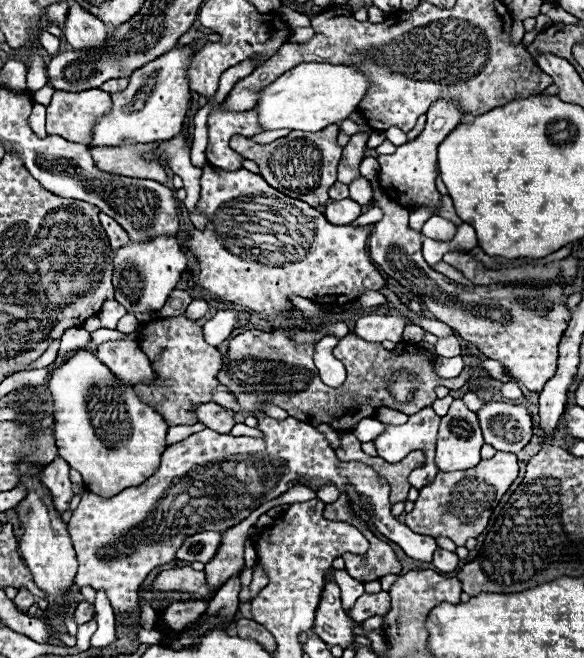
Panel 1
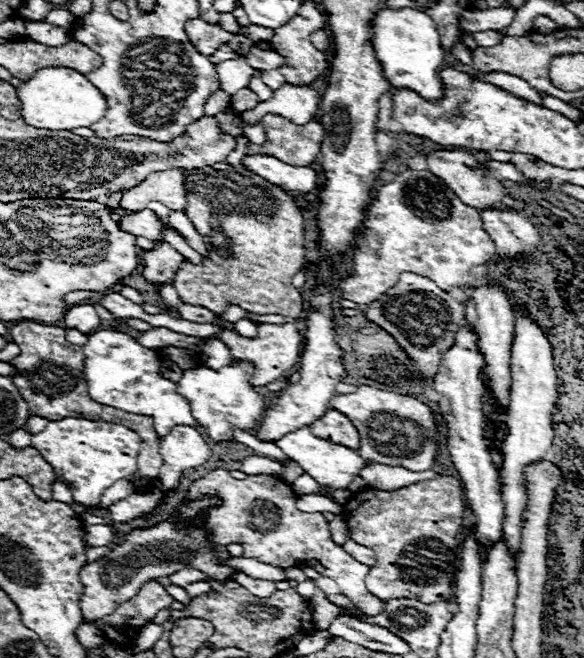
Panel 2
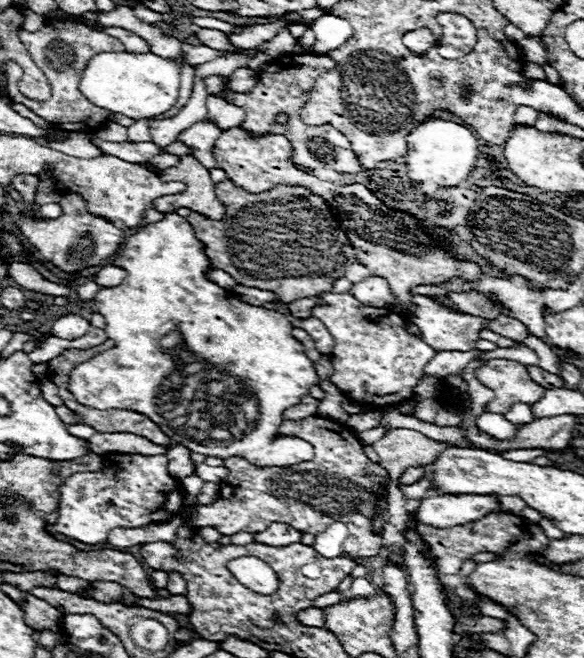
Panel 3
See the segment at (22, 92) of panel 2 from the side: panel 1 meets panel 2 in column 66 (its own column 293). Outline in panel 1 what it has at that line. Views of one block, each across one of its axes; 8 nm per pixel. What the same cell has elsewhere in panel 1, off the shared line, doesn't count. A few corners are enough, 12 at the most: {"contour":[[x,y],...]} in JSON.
{"contour":[[304,62],[260,92],[266,130],[342,124],[366,96],[348,64]]}

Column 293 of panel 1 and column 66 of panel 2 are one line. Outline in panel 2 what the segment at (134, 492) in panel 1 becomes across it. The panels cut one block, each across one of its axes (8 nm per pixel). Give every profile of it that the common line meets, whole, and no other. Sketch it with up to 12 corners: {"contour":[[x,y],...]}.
{"contour":[[50,422],[32,438],[74,502],[98,506],[138,470],[142,440],[118,424]]}

